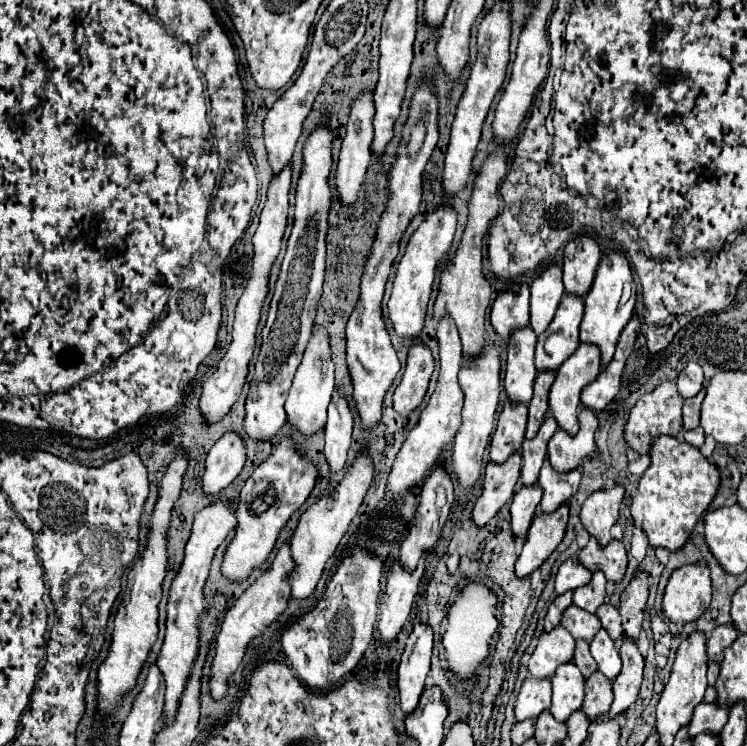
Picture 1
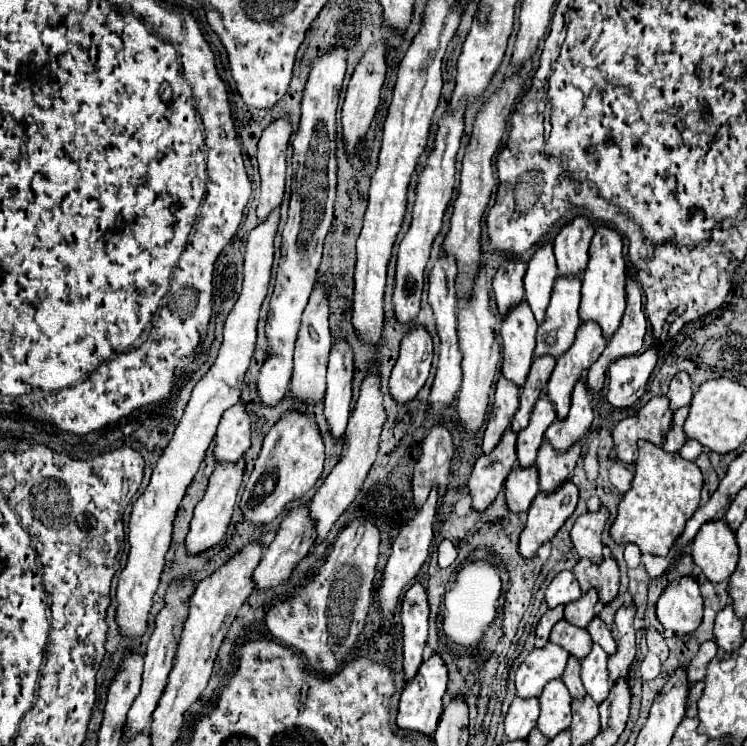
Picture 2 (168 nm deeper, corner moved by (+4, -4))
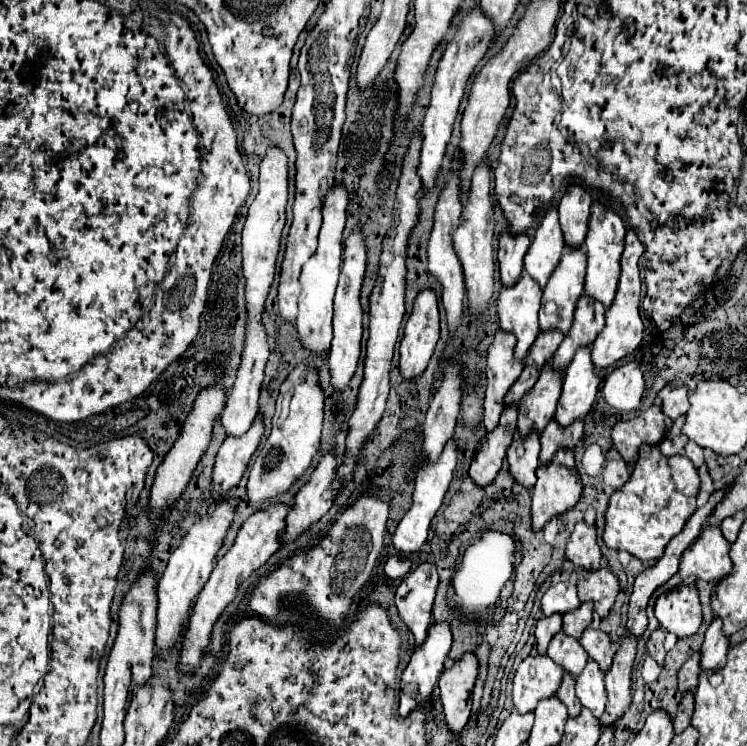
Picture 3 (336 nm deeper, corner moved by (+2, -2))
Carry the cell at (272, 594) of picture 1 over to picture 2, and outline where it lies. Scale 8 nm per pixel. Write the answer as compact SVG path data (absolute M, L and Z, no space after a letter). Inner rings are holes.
M308 504L306 506L294 506L282 520L276 538L272 540L272 544L268 546L268 550L264 552L260 564L254 570L254 582L258 590L266 590L270 586L278 586L282 582L288 580L292 568L308 554L308 550L312 548L316 540L316 524L312 524L312 518L308 516Z

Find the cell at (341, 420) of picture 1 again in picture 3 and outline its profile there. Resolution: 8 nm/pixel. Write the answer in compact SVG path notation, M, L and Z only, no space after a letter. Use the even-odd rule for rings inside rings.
M354 228L354 232L346 238L346 248L344 248L344 264L340 272L340 282L334 298L334 338L332 338L332 348L328 356L330 364L330 382L334 390L342 392L358 366L360 358L360 340L362 340L362 308L360 308L360 286L362 286L362 276L366 268L366 248L360 236L360 230Z

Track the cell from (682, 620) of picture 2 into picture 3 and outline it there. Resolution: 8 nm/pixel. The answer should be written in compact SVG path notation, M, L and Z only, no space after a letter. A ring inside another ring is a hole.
M680 584L658 596L654 610L660 626L678 638L692 636L702 624L698 590L694 584Z

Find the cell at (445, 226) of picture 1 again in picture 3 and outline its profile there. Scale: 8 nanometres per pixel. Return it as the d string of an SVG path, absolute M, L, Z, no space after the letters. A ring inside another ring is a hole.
M474 8L470 14L464 16L464 20L460 22L458 32L454 34L454 38L450 38L446 52L438 64L436 70L436 82L432 88L432 98L430 98L430 106L426 110L424 122L422 122L422 152L420 152L420 164L418 164L418 176L422 180L422 188L424 190L432 190L438 178L438 172L442 168L442 160L448 148L448 142L452 138L452 128L456 122L456 114L460 108L460 102L464 98L464 90L466 84L472 76L472 70L480 64L480 60L486 54L486 46L488 40L492 38L492 26L490 20L482 14L480 8Z

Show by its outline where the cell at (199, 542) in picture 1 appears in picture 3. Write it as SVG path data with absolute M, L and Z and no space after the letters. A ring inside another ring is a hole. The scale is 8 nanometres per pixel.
M260 414L254 420L254 426L242 438L226 438L220 452L216 454L214 474L212 474L212 500L218 502L226 496L242 478L252 454L256 452L260 438L264 434L264 424Z

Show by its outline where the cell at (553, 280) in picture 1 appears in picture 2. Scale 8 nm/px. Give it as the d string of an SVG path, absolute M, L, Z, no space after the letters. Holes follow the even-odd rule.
M546 242L530 258L526 276L524 276L526 300L538 324L544 320L544 310L550 302L550 294L552 294L552 286L556 278L558 278L558 268L556 268L554 252L552 252L552 242Z

